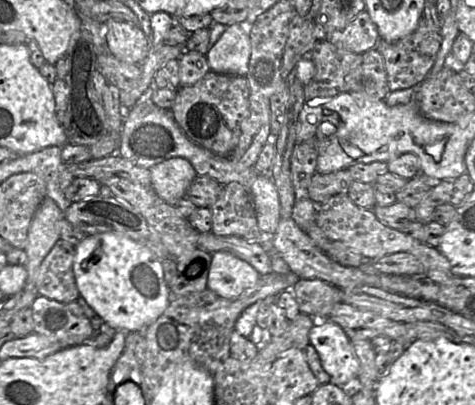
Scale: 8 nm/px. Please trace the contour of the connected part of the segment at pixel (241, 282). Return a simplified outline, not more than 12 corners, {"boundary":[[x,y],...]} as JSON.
{"boundary":[[226,251],[211,254],[207,288],[234,299],[260,274]]}

